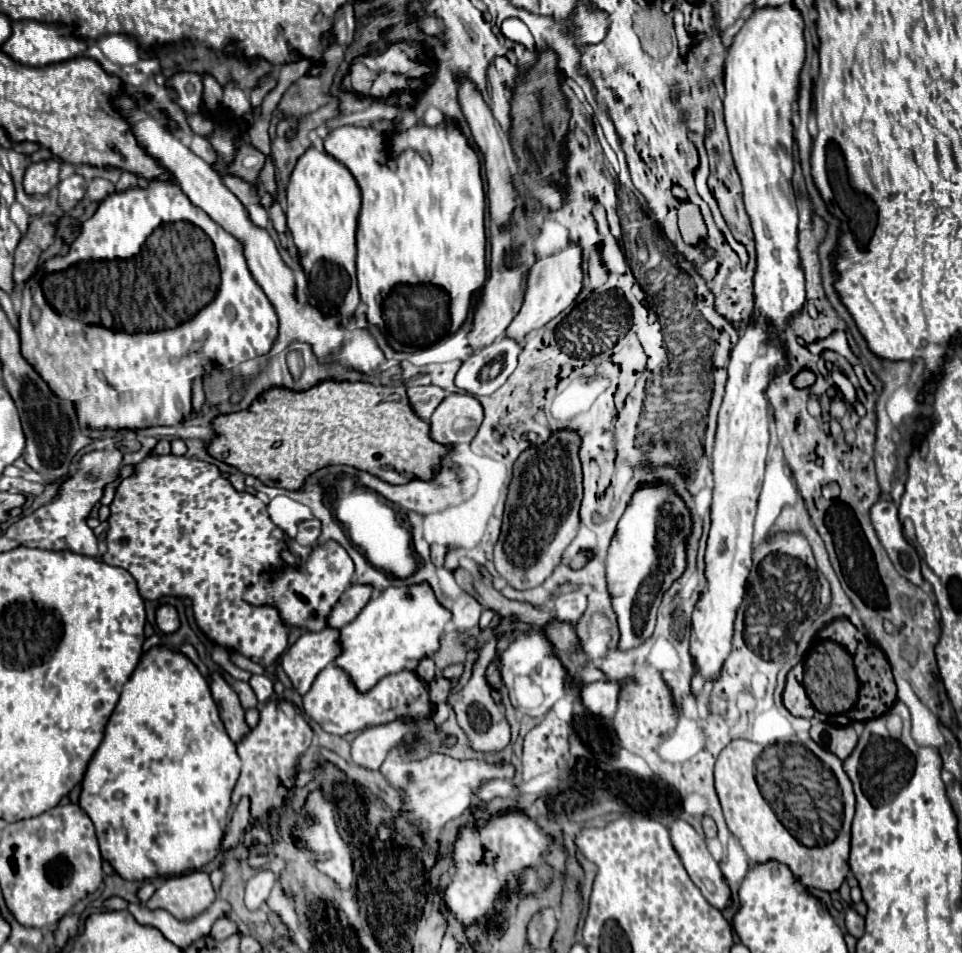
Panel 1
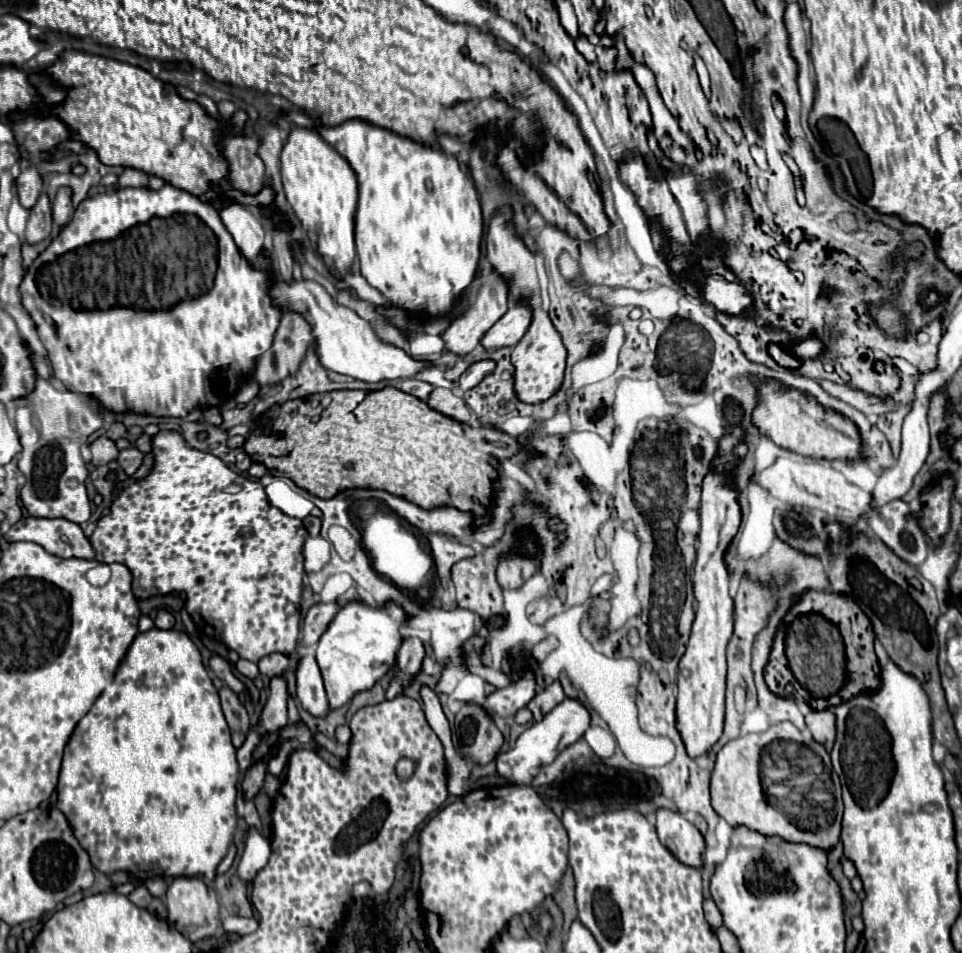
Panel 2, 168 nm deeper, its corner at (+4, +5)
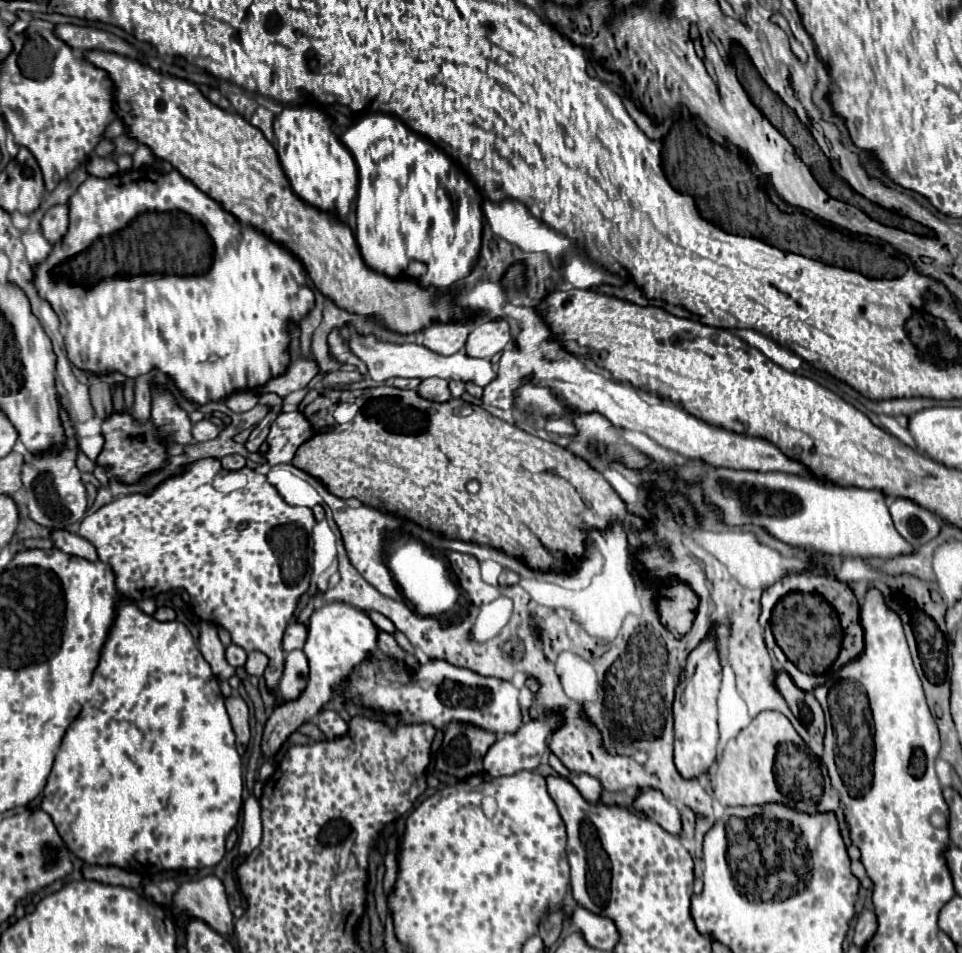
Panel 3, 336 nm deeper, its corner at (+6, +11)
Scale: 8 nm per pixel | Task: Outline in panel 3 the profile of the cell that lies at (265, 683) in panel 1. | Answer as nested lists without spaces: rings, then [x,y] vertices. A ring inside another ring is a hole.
[[[230,644],[230,646],[226,648],[226,660],[228,660],[228,664],[232,664],[234,668],[244,666],[244,664],[246,664],[246,652],[244,652],[240,646]]]

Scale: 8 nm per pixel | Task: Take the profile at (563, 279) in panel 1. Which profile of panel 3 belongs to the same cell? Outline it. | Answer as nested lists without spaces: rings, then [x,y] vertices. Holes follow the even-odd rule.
[[[482,320],[472,328],[468,342],[466,342],[466,354],[472,358],[492,358],[494,354],[502,352],[512,340],[510,324],[508,320]]]

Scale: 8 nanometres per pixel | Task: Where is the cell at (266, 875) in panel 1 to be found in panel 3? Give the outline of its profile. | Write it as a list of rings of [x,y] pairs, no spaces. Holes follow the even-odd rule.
[[[250,796],[242,806],[242,829],[238,850],[241,856],[248,856],[262,842],[262,820],[260,820],[260,804],[254,796]]]

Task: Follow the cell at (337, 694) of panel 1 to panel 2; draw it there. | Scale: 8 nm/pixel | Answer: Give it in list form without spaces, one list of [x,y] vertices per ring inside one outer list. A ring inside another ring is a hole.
[[[306,648],[298,656],[296,666],[296,696],[304,710],[308,710],[314,716],[326,716],[330,712],[322,674],[314,658],[314,650]]]

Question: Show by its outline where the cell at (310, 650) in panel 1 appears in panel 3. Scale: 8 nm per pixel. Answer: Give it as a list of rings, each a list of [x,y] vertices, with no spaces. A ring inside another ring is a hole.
[[[250,652],[244,668],[252,676],[262,676],[264,670],[266,670],[266,666],[268,666],[268,656],[266,654],[262,654],[262,652]]]

